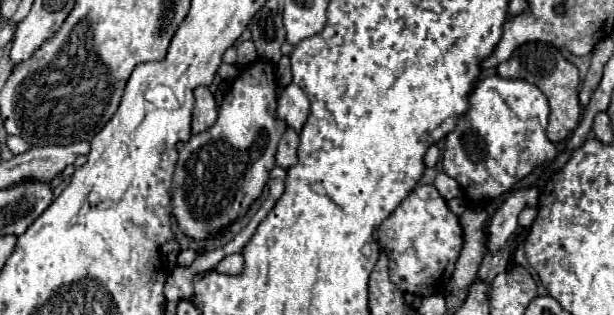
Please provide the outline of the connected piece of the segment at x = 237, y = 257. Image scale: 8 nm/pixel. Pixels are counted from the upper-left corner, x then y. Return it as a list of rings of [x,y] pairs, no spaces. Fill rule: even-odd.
[[[241,253],[227,255],[227,257],[215,267],[215,271],[227,273],[227,275],[241,275],[241,273],[243,273],[243,255],[241,255]]]

